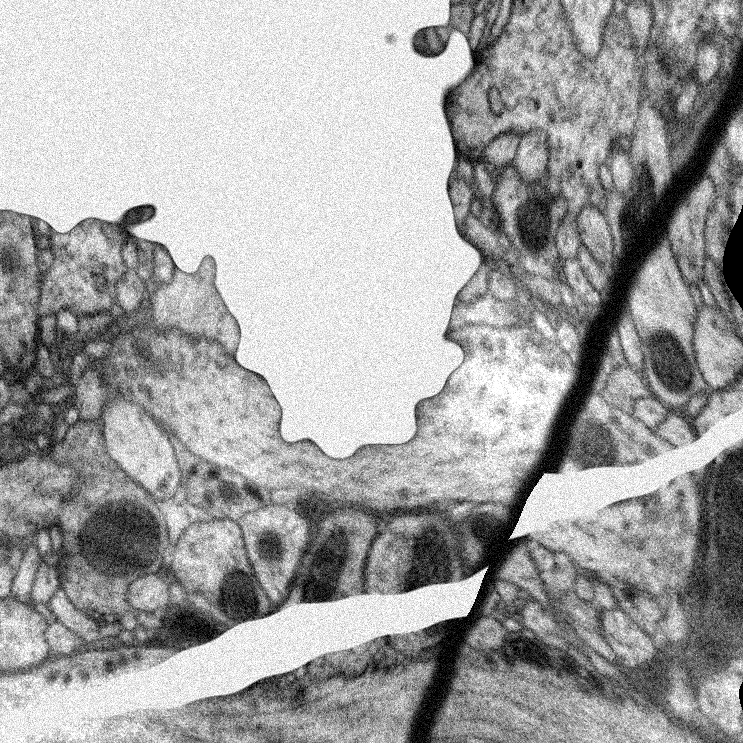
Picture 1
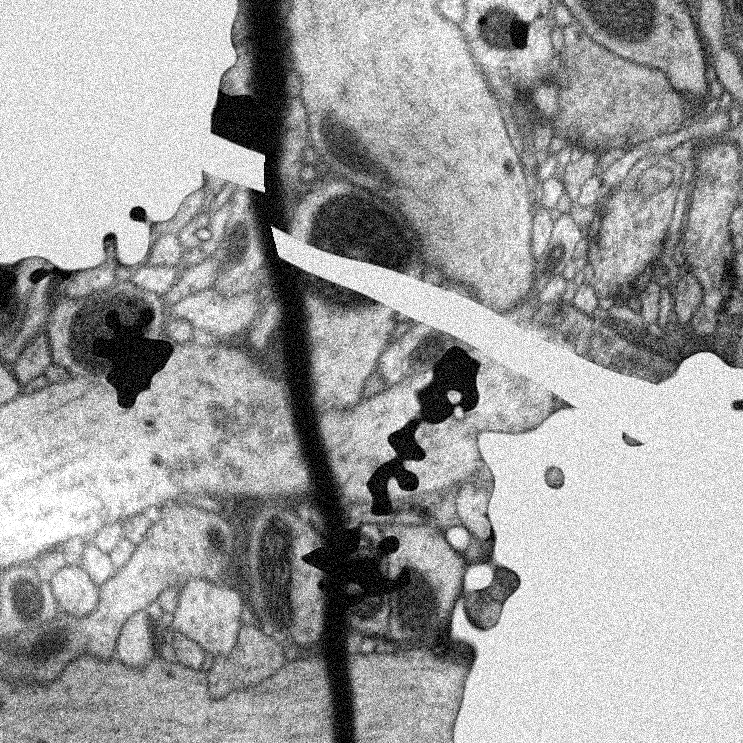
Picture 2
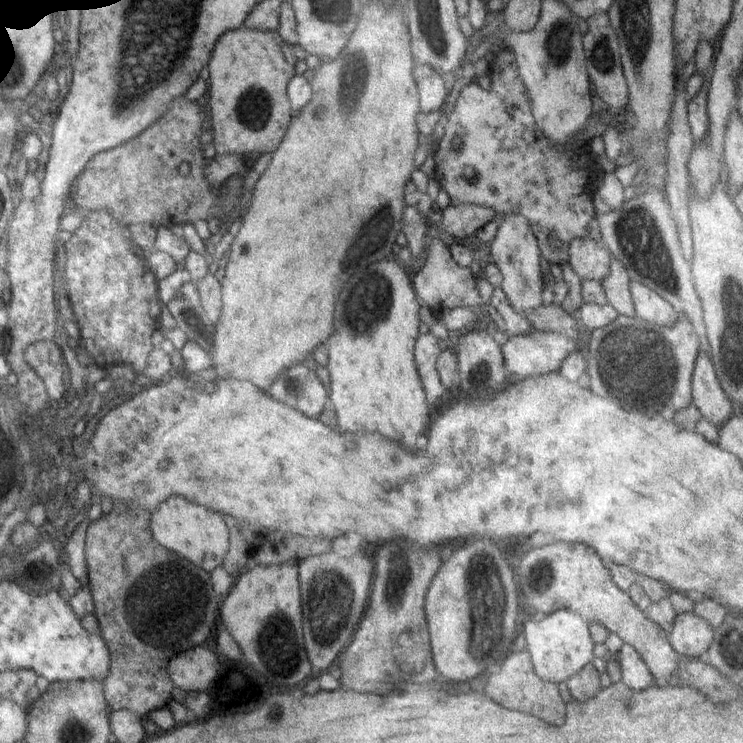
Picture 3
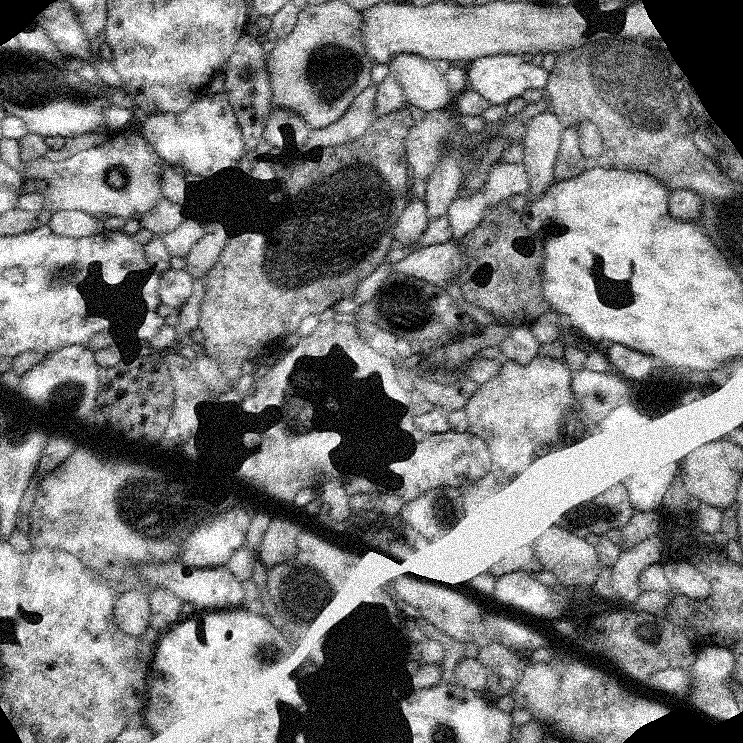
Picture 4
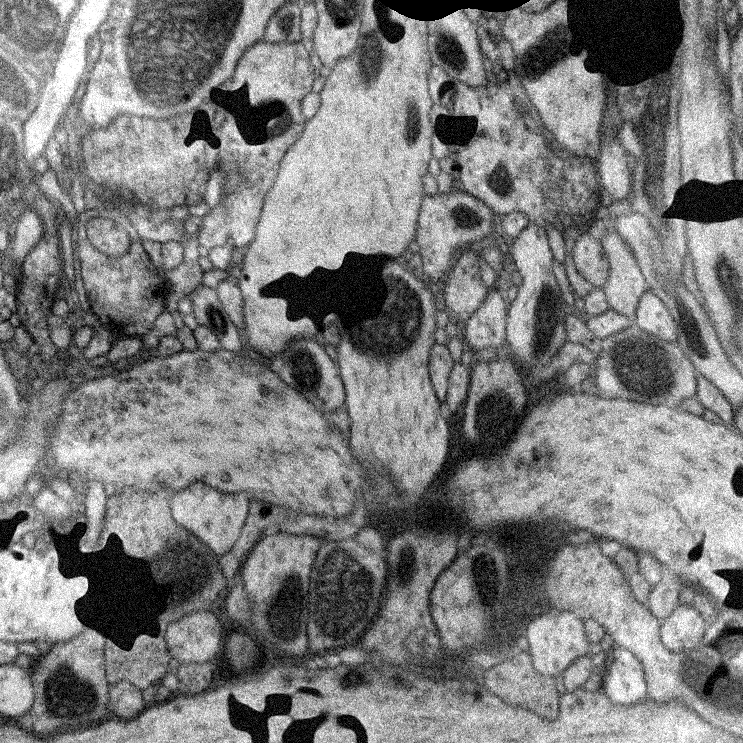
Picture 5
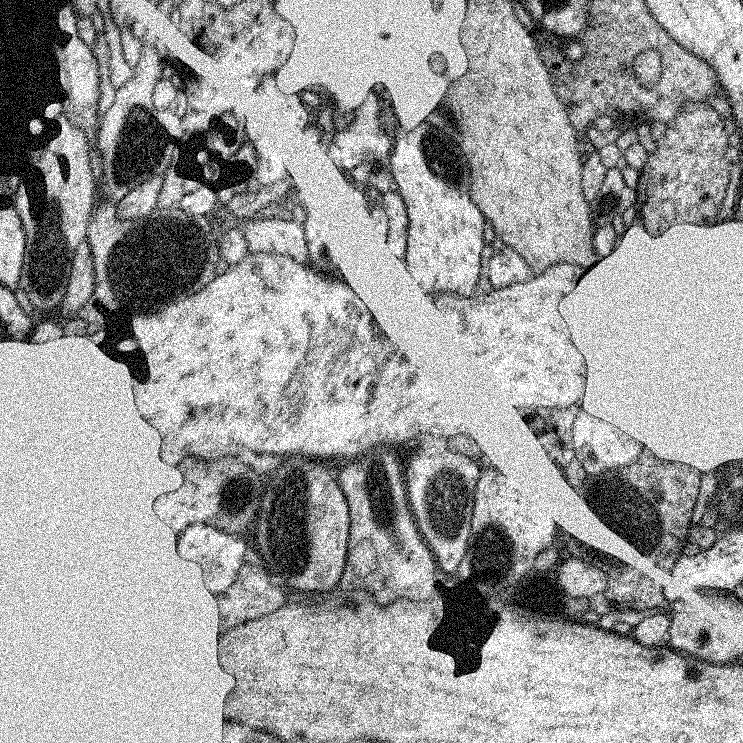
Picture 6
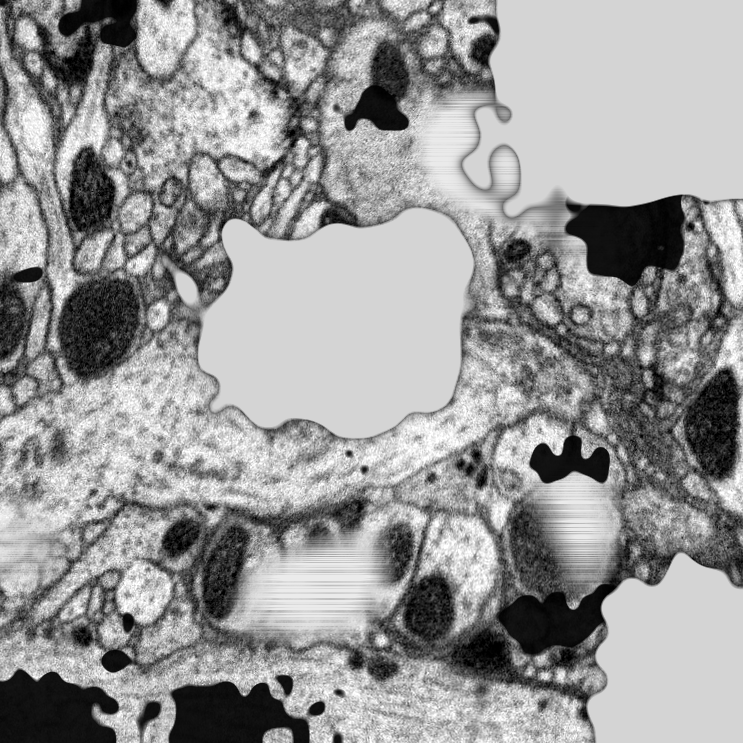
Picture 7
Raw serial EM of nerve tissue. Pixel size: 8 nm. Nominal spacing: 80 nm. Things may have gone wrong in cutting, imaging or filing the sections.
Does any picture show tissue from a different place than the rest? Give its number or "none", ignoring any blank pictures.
4

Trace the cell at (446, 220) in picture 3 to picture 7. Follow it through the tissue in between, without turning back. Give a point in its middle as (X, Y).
(235, 171)

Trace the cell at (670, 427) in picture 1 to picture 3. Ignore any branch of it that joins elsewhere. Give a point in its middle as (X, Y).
(739, 435)

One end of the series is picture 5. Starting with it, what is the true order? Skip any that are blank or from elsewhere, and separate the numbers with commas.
5, 2, 3, 6, 7, 1

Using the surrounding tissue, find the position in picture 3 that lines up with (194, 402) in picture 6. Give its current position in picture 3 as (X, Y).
(591, 497)

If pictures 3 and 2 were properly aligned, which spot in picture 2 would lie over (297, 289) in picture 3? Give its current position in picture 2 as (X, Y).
(459, 214)

